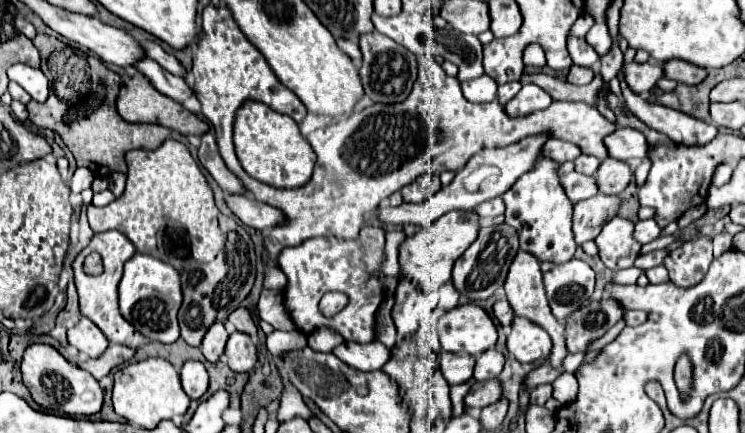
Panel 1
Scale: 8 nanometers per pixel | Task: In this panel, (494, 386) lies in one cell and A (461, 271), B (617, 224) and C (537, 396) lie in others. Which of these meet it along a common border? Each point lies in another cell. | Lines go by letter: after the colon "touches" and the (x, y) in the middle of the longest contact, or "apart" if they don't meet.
A: apart
B: apart
C: apart

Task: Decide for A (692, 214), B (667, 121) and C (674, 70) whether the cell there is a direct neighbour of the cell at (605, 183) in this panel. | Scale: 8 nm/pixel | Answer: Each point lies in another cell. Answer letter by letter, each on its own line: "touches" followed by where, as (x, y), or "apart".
A: apart
B: apart
C: apart

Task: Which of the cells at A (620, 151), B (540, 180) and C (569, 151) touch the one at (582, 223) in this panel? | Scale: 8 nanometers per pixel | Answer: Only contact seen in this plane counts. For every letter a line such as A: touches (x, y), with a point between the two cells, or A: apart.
A: apart
B: touches (572, 225)
C: apart

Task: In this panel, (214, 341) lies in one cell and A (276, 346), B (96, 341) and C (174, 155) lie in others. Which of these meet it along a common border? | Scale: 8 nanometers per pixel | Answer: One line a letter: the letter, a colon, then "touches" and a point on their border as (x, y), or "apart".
A: apart
B: apart
C: touches (207, 331)

